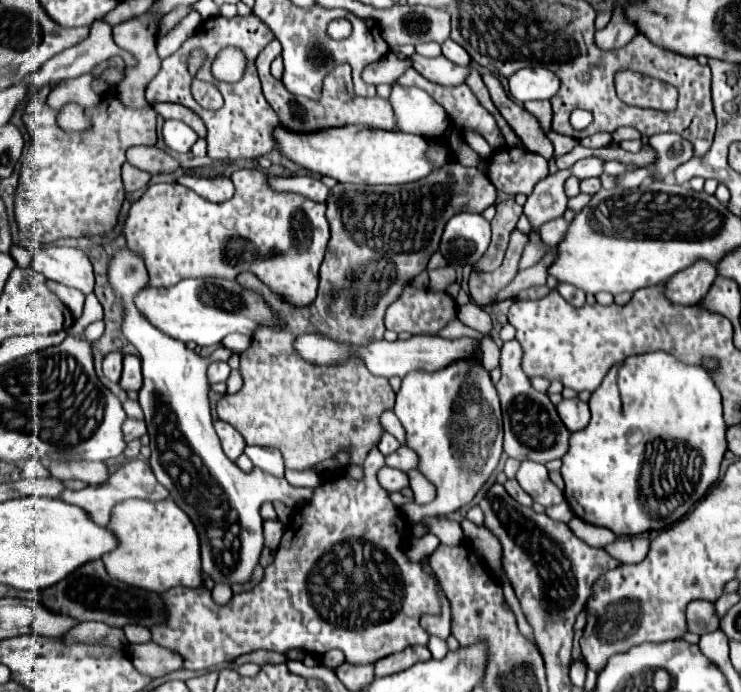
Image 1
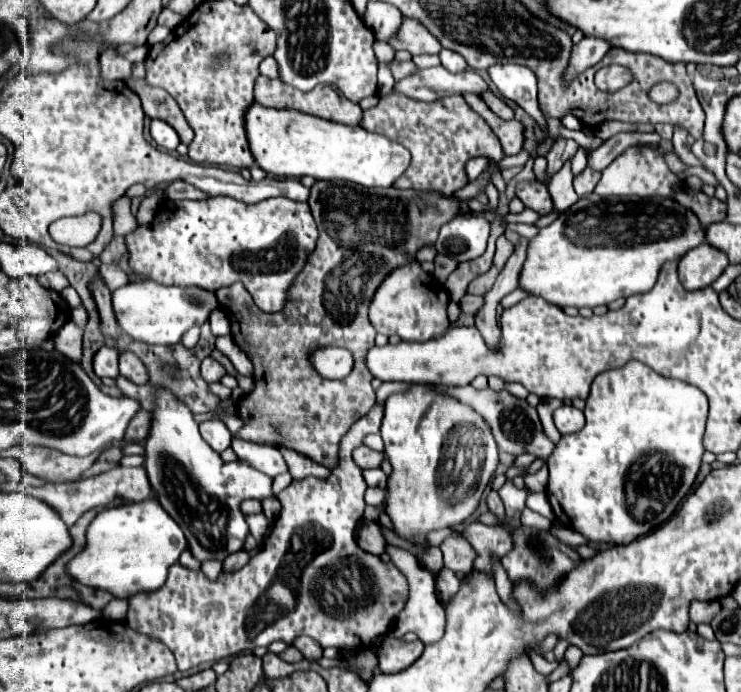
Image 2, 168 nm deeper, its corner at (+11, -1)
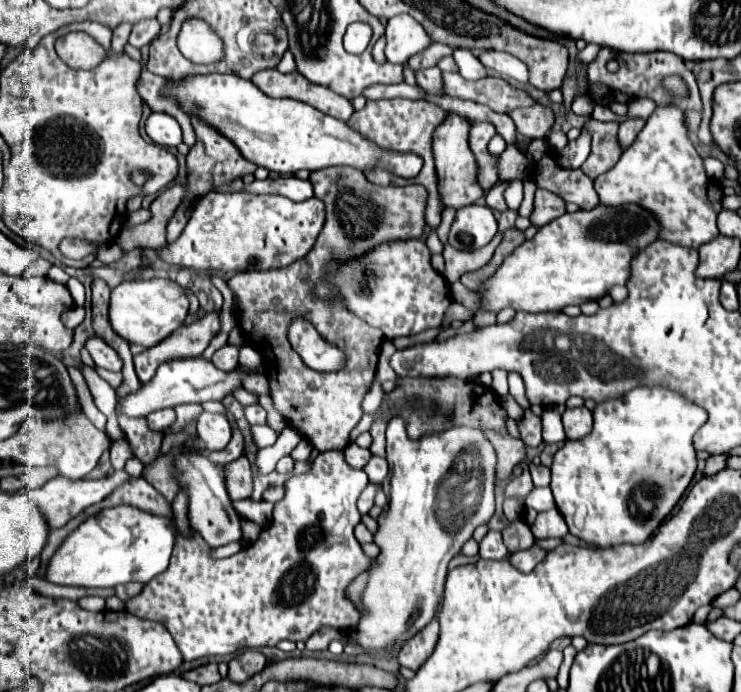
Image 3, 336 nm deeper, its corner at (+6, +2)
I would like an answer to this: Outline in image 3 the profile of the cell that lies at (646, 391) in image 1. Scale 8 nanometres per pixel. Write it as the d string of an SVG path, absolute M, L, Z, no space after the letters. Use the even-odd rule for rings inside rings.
M664 384L636 386L620 398L610 398L594 408L594 428L580 440L566 440L554 454L552 494L570 534L600 548L642 544L672 512L696 472L694 434L708 420L708 412Z

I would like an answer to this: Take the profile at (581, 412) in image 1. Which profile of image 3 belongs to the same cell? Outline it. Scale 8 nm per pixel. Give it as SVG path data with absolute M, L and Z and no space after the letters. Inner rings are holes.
M586 406L566 410L562 414L562 424L566 430L566 438L570 440L582 438L592 430L592 412Z

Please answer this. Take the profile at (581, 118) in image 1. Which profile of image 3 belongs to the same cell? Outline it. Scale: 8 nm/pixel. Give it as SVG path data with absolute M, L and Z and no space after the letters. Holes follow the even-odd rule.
M516 178L516 180L510 180L508 188L504 190L504 198L506 198L506 204L508 208L514 208L518 210L520 202L522 202L522 180Z

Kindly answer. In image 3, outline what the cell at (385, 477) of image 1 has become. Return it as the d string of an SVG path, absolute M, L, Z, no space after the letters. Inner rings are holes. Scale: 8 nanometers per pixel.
M372 456L372 460L364 466L364 472L368 474L372 484L382 484L384 478L388 476L388 462L384 458Z

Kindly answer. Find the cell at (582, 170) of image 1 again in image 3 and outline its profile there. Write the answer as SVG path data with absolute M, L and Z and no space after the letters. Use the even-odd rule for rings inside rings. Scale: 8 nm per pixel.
M640 118L622 122L620 128L618 128L618 144L620 144L622 148L628 148L628 146L636 140L636 136L638 136L638 132L640 132L642 128L644 128L644 120L640 120Z

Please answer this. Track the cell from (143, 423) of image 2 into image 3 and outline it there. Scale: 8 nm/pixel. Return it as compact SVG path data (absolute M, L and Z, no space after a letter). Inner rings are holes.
M164 408L164 410L148 414L146 422L148 422L150 430L166 430L168 426L172 426L176 422L176 414L172 408Z

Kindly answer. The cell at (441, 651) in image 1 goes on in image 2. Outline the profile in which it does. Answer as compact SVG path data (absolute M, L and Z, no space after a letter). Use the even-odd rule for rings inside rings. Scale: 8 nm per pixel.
M387 543L385 553L391 557L391 561L397 565L397 569L409 581L409 601L407 601L405 609L401 611L401 615L395 619L395 623L405 623L407 629L405 631L395 631L395 635L405 635L407 631L413 631L425 645L439 641L445 633L445 609L443 609L443 605L439 605L439 595L437 595L437 589L435 589L437 573L419 565L415 555L409 553L407 549L401 549L401 547L395 547L395 545Z

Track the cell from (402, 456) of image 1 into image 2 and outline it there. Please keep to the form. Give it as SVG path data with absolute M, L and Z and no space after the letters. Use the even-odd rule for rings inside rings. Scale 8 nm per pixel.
M361 445L361 447L357 447L357 449L353 451L353 461L355 461L361 469L379 467L381 461L383 461L383 455L381 455L379 451L373 451L373 449Z

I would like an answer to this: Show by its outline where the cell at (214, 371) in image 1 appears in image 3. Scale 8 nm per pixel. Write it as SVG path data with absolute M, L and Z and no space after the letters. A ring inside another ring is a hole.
M226 344L226 346L220 348L218 352L214 352L212 364L214 364L216 368L220 368L222 372L232 372L232 370L238 366L238 346Z

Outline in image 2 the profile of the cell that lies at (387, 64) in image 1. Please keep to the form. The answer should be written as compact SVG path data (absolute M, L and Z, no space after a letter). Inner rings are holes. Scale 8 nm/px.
M393 61L393 63L391 63L391 71L393 71L395 81L399 81L399 79L403 79L403 77L413 75L413 71L417 71L417 65L415 65L413 61L405 61L405 63Z

